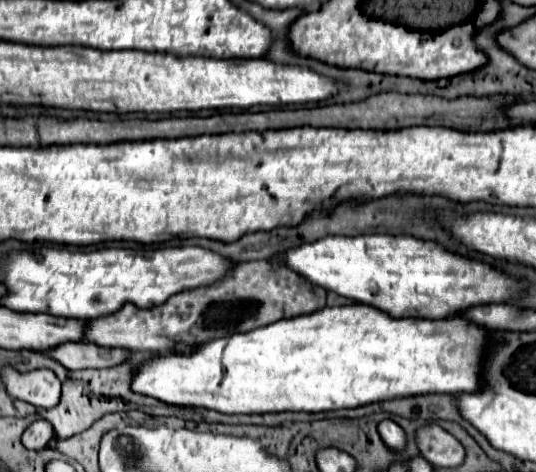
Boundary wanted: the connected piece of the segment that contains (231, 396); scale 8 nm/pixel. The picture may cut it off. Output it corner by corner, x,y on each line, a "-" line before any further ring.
345,305
345,307
323,307
315,313
309,315
299,315
293,319
281,319
275,323
269,323
265,327
251,329
247,333
235,333
229,337
219,337
219,339
209,339
191,349
191,353
181,353
175,349
167,349
161,353
151,355
149,359
143,359
135,375
131,379
131,391
139,395
147,395
153,399
159,399
167,405
183,405
183,407
205,407
205,409
215,409
219,413
279,413
279,411
333,411
333,409
351,409
367,403
377,403
377,401
387,401
395,397
411,397
411,395
425,395
425,393
467,393
467,391
477,391
479,387
479,371
481,371
481,353
485,349
485,339
487,331
481,327
475,327
469,321
463,321
461,317
453,319
441,319
441,321
431,321
431,319
391,319
387,313
377,311
375,307
367,305

